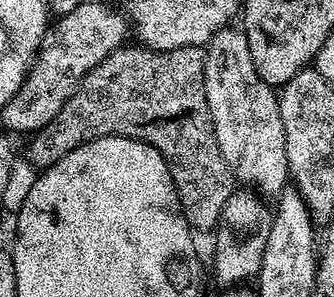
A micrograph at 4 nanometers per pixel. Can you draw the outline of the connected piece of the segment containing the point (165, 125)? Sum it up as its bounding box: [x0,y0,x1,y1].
[25,47,236,234]

